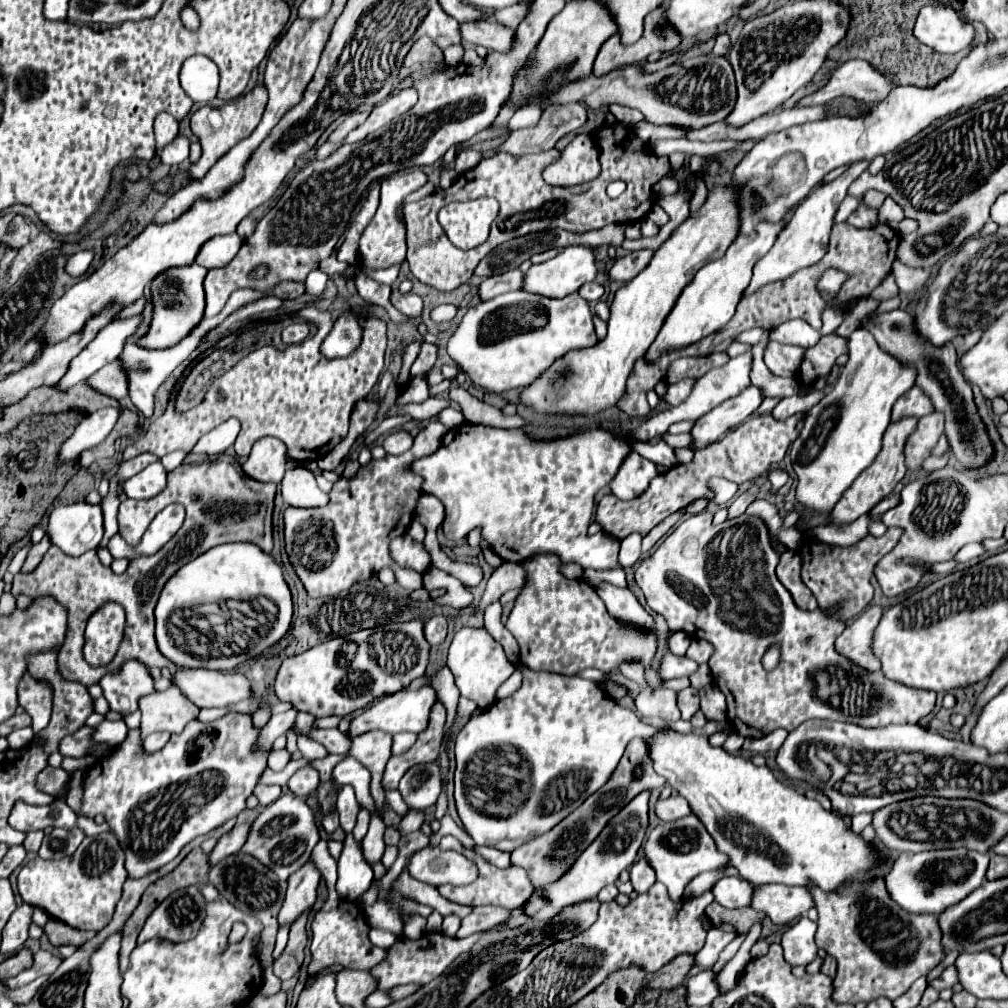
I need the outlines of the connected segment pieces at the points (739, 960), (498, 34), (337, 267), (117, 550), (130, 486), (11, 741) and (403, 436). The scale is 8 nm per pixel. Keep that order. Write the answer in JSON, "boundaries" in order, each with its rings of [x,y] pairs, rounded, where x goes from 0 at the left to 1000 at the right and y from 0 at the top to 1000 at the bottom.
{"boundaries":[[[[750,917],[750,919],[746,919],[744,921],[744,925],[742,925],[742,931],[738,933],[738,937],[734,938],[734,942],[730,944],[730,948],[714,962],[714,964],[710,964],[710,976],[712,976],[712,980],[714,980],[714,984],[724,984],[728,978],[730,978],[730,972],[732,972],[732,968],[734,968],[734,964],[738,962],[738,958],[740,958],[740,954],[744,954],[746,952],[746,948],[744,948],[744,940],[746,940],[746,937],[754,931],[754,917]]],[[[480,18],[470,22],[458,22],[456,36],[462,44],[478,44],[492,52],[504,52],[510,40],[510,30],[494,26],[488,18]]],[[[327,254],[327,256],[319,258],[319,264],[317,264],[317,268],[323,270],[325,274],[329,274],[329,272],[339,272],[339,270],[345,268],[345,266],[347,266],[347,262],[345,262],[345,260],[335,260],[333,254]]],[[[119,528],[113,530],[113,534],[109,534],[107,546],[109,546],[109,550],[111,550],[113,554],[127,554],[127,556],[129,556],[129,552],[131,552],[131,546],[125,542],[123,534],[119,532]]],[[[159,458],[145,462],[135,472],[123,478],[123,488],[127,494],[149,494],[165,484],[165,466]]],[[[28,720],[28,722],[20,722],[20,724],[14,724],[10,730],[8,730],[8,740],[10,742],[24,742],[32,736],[34,732],[34,724]]],[[[391,427],[391,429],[387,429],[385,433],[383,433],[383,437],[381,437],[381,446],[385,448],[385,450],[393,450],[393,448],[401,448],[405,442],[409,442],[409,433],[407,433],[407,429],[403,429],[403,427]]]]}

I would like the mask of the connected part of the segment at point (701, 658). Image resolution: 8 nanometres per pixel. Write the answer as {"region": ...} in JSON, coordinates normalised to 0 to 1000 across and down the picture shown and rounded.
{"region":[[[687,634],[681,649],[693,659],[701,658],[708,646],[707,641],[698,634]]]}

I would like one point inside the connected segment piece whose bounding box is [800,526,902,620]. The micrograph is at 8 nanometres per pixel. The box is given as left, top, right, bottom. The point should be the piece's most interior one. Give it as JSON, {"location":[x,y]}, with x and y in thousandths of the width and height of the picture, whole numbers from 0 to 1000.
{"location":[833,572]}

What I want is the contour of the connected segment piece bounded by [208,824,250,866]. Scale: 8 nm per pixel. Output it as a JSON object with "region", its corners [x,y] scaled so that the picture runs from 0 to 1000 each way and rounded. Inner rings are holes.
{"region":[[[234,817],[226,827],[222,827],[216,837],[212,839],[212,843],[206,847],[206,853],[208,853],[208,859],[216,857],[218,853],[222,853],[224,849],[236,845],[242,835],[244,835],[244,823],[248,821],[248,817]]]}

